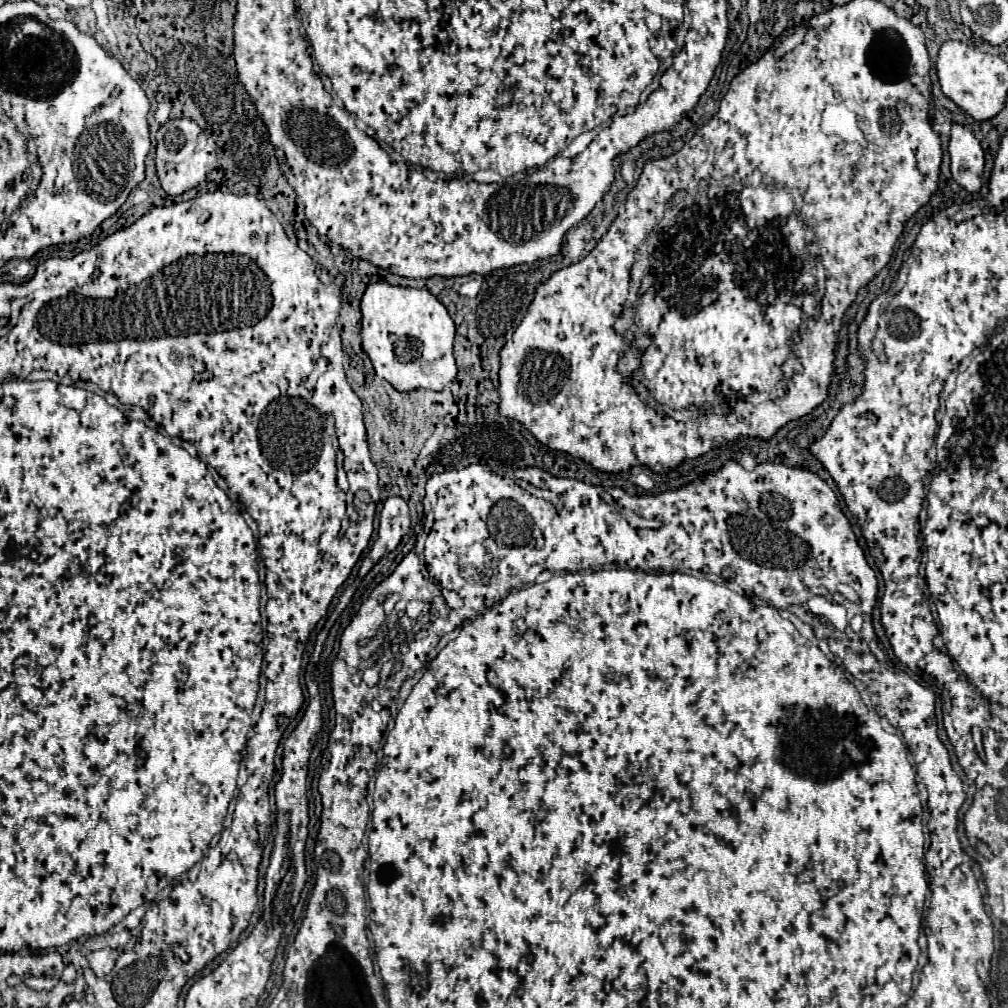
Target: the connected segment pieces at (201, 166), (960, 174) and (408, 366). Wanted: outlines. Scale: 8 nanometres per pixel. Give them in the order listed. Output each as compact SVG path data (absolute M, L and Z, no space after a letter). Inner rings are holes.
M170 119L156 133L156 171L162 189L168 195L182 195L200 185L206 175L216 169L216 143L204 137L202 129L192 119Z
M952 125L950 135L950 169L954 181L970 193L978 193L982 189L982 173L984 173L984 151L980 141L962 125Z
M372 283L364 291L360 311L362 349L370 357L376 375L386 379L396 391L440 391L454 381L454 323L446 307L428 289Z

